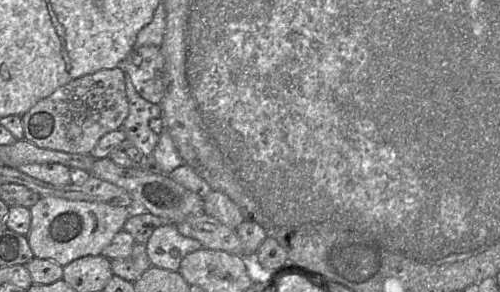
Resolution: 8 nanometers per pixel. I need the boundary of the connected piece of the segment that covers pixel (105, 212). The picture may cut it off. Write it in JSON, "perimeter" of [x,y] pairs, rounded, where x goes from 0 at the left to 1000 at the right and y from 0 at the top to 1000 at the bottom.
{"perimeter":[[[82,675],[58,716],[62,777],[54,818],[68,877],[104,890],[124,914],[170,877],[204,873],[228,808],[248,788],[262,736],[262,716],[252,709],[112,675]]]}

